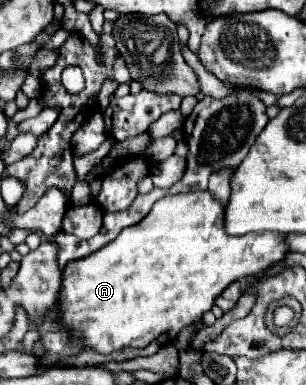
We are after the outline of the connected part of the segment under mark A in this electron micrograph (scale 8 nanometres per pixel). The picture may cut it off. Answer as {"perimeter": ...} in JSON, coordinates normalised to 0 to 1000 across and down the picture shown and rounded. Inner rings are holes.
{"perimeter":[[[618,499],[618,504],[578,504],[578,509],[546,509],[520,525],[507,525],[500,545],[487,551],[487,561],[474,561],[454,582],[428,587],[428,592],[408,592],[363,634],[337,639],[330,649],[304,655],[297,665],[271,670],[271,675],[245,675],[232,686],[219,686],[212,706],[206,706],[206,748],[199,748],[199,769],[193,769],[193,800],[206,810],[199,821],[199,842],[219,847],[219,857],[265,857],[271,862],[271,888],[284,904],[304,904],[317,914],[337,914],[337,919],[363,919],[389,904],[408,904],[408,899],[428,899],[428,904],[467,904],[480,899],[487,888],[500,883],[520,883],[533,894],[546,894],[552,883],[572,888],[578,868],[631,842],[637,831],[657,831],[663,810],[690,805],[703,774],[755,738],[755,732],[775,732],[775,727],[794,727],[794,722],[814,722],[814,717],[840,717],[840,712],[859,712],[873,696],[912,686],[931,675],[931,665],[944,660],[938,655],[938,634],[925,634],[925,613],[912,613],[912,603],[827,603],[827,608],[794,608],[794,613],[755,613],[735,603],[735,530],[716,530],[716,519],[703,519],[690,509],[690,499]]]}

